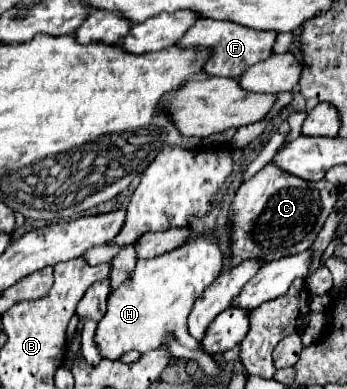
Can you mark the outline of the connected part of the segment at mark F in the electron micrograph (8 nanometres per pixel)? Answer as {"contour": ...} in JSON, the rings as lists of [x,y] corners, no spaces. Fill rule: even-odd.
{"contour":[[[199,19],[199,23],[195,23],[191,27],[191,31],[187,31],[187,35],[183,35],[183,39],[177,45],[179,47],[197,47],[197,45],[211,47],[213,49],[213,57],[207,61],[205,71],[209,75],[237,79],[251,65],[271,57],[275,39],[277,39],[275,31],[255,31],[255,29],[243,27],[239,23],[227,23],[227,21],[215,21],[215,19]]]}

